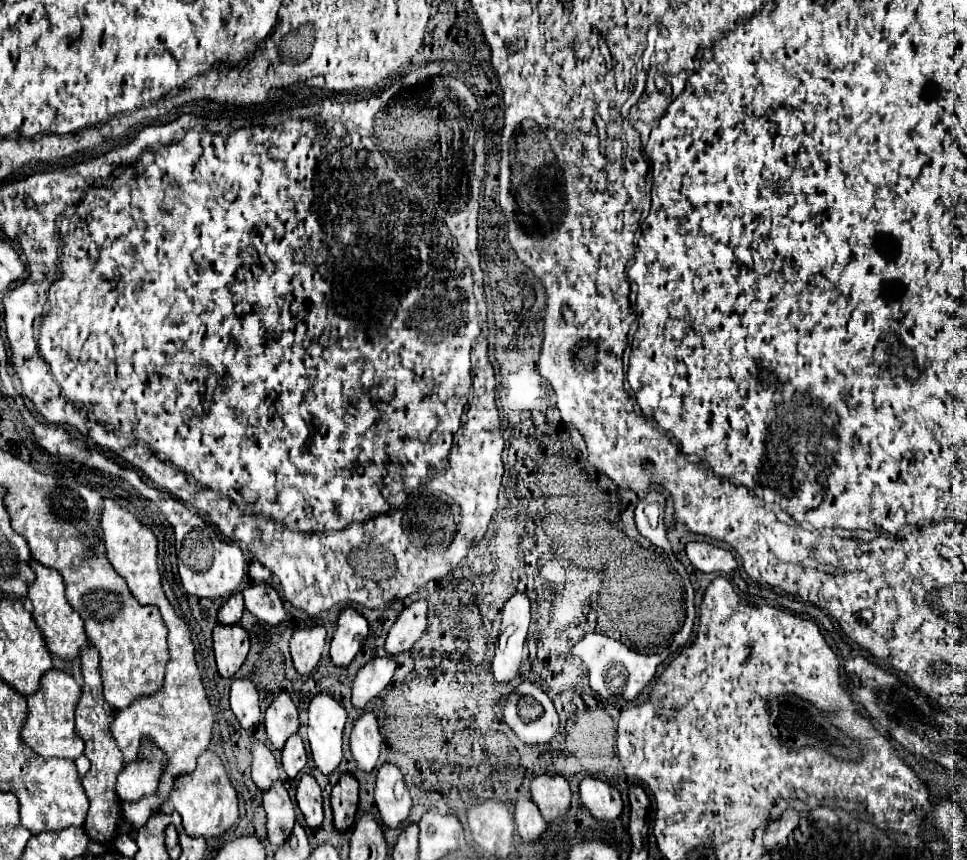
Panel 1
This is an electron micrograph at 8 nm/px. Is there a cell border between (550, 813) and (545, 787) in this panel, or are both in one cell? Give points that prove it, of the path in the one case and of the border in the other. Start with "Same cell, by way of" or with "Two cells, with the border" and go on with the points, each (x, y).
Same cell, by way of (545, 801)

